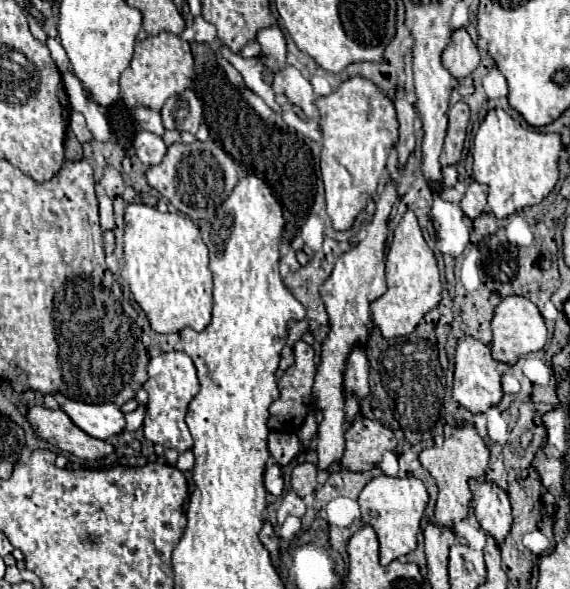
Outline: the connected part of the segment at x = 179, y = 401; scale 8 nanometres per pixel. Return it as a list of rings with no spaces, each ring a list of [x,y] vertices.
[[[165,352],[149,362],[149,380],[143,384],[143,388],[149,394],[147,402],[147,414],[143,420],[143,432],[145,438],[161,444],[165,448],[167,464],[175,464],[177,456],[193,446],[193,438],[189,434],[189,428],[185,426],[185,412],[193,396],[199,392],[199,380],[193,360],[185,352]]]

